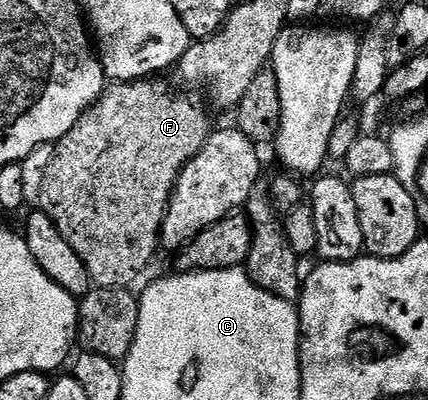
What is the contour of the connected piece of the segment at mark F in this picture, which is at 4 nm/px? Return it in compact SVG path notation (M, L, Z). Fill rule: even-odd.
M141 80L139 82L122 82L109 85L104 93L100 95L100 99L84 111L84 115L78 120L78 124L74 124L74 128L70 128L70 132L66 132L66 136L62 136L60 141L52 146L52 159L46 168L46 176L42 180L42 188L38 199L39 209L52 221L56 231L66 240L66 244L70 244L70 248L80 257L89 279L100 288L127 287L132 284L128 282L134 281L147 268L148 261L156 254L160 225L164 222L164 213L168 210L169 199L172 198L172 188L175 186L177 179L180 178L184 165L194 156L198 156L202 144L206 144L210 133L208 116L204 112L205 103L203 101L200 101L200 103L191 98L191 96L194 96L188 92L168 95L167 84L156 81L160 80Z

